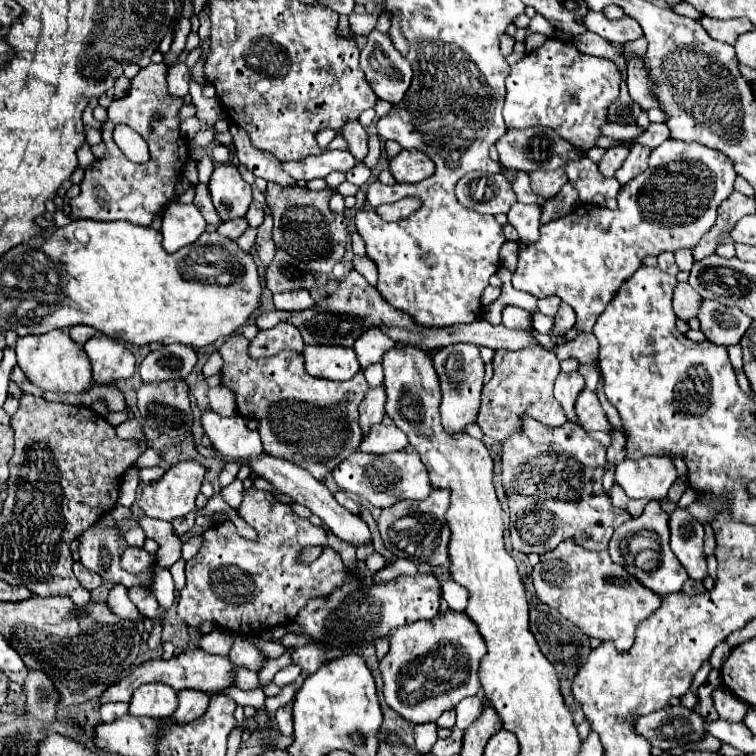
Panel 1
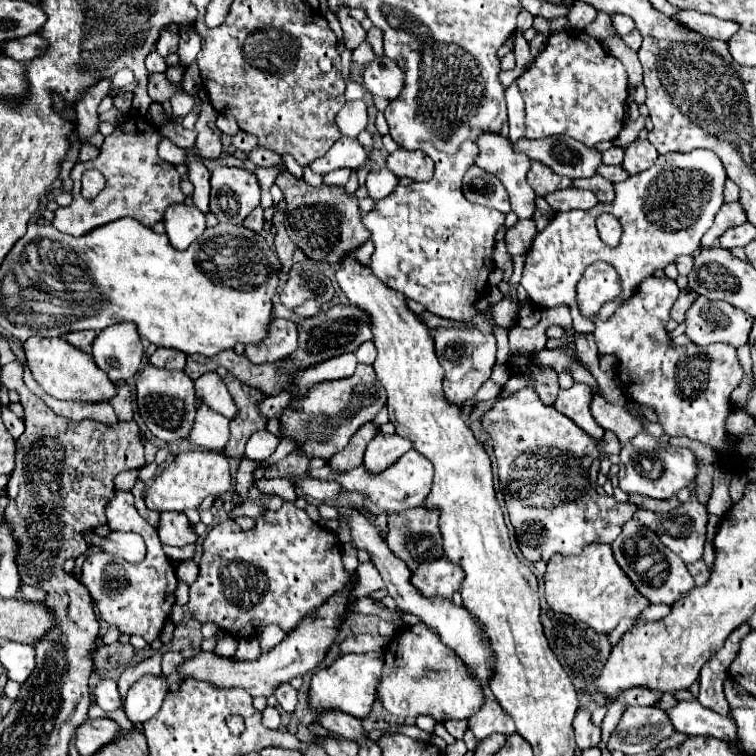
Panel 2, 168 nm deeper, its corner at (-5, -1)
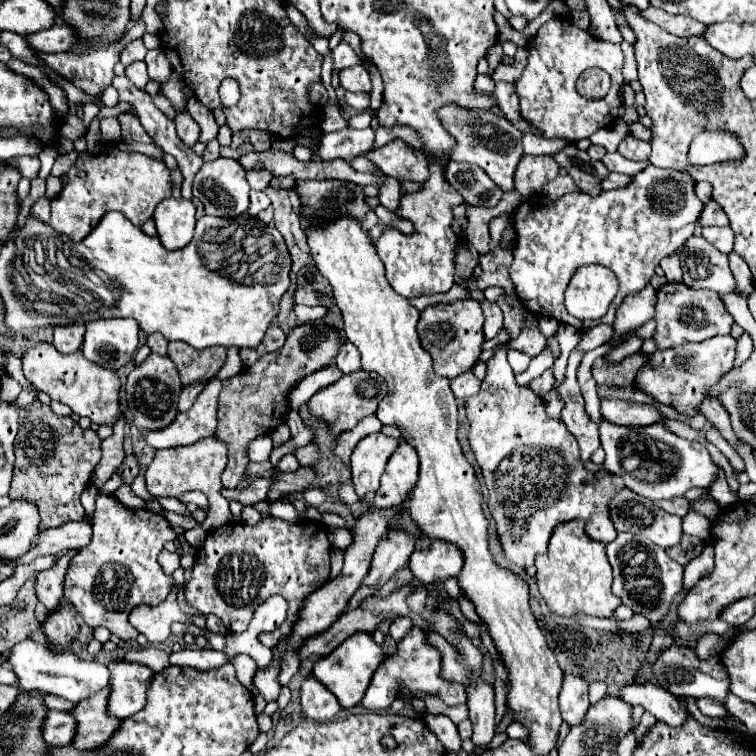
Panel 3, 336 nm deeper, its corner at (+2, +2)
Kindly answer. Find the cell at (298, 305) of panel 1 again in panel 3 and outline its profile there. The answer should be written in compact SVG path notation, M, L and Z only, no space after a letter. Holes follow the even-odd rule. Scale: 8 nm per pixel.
M294 306L294 314L302 324L306 324L306 322L322 320L326 314L326 308L324 306Z

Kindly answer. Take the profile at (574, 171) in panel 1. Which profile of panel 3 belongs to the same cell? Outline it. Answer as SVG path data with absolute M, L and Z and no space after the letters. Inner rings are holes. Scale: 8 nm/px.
M618 152L606 154L606 156L602 158L602 162L604 162L604 166L606 166L610 172L622 172L622 174L628 174L628 176L636 176L636 172L642 172L642 170L650 164L650 162L644 162L644 164L632 162L632 160L628 160L628 158L620 156Z

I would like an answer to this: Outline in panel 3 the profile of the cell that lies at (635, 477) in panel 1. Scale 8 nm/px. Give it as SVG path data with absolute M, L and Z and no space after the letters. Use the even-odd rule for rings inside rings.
M604 418L598 424L602 448L606 452L604 464L600 470L608 470L620 474L630 490L648 498L648 500L670 500L676 496L684 496L690 488L708 488L714 480L718 480L718 466L712 462L706 446L700 442L690 442L686 438L676 436L664 424L652 424L644 428L626 428L618 424L608 424ZM618 430L614 436L608 432Z

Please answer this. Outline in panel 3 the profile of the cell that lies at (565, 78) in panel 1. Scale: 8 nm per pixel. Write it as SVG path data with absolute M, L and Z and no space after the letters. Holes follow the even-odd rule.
M548 20L538 28L538 34L528 42L528 66L522 78L516 82L516 94L520 98L520 114L524 120L542 130L544 138L568 138L578 142L592 136L596 130L612 124L622 116L620 88L624 54L620 44L594 38L588 30L580 30L566 20ZM586 68L602 68L612 76L612 88L602 100L588 100L576 92L576 80Z

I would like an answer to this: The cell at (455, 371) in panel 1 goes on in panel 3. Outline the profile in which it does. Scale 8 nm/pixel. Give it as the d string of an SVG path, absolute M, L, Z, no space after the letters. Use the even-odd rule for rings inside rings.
M456 300L452 304L442 304L442 312L420 312L418 322L418 336L422 342L422 348L426 348L434 360L434 370L438 376L444 376L448 380L472 370L480 356L480 346L484 342L484 314L476 300Z

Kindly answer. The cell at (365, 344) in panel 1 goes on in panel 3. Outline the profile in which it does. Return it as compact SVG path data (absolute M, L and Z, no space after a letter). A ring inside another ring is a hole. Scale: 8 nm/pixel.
M344 342L340 346L340 352L336 354L336 368L342 370L344 374L350 374L350 372L356 372L362 368L360 364L360 352L354 348L354 344L350 342Z

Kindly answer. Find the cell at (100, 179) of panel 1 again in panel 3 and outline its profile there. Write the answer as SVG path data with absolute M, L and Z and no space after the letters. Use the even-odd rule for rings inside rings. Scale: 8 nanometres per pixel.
M108 144L100 156L82 152L76 166L72 166L66 176L68 184L58 198L52 198L50 226L58 234L68 236L72 242L84 240L108 210L118 210L134 226L142 226L148 218L152 218L156 204L172 194L170 170L164 162L146 154L122 152L112 144ZM80 170L86 172L86 178L78 176Z

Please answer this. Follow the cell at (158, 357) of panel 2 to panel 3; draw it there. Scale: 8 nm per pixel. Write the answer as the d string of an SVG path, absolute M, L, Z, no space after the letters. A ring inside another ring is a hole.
M150 334L148 336L148 346L150 346L152 352L164 356L166 354L166 346L168 346L168 340L164 340L164 336L160 336L160 334Z

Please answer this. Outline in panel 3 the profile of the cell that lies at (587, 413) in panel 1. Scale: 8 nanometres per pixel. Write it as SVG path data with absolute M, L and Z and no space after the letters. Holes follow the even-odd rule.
M602 400L600 412L608 422L620 426L650 426L664 420L652 404L636 404L626 400Z

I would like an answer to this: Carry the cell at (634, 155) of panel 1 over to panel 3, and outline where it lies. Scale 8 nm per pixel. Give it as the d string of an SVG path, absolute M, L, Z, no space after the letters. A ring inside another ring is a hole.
M628 134L628 136L620 142L618 152L620 152L624 158L630 158L630 160L648 160L648 156L650 156L650 144Z

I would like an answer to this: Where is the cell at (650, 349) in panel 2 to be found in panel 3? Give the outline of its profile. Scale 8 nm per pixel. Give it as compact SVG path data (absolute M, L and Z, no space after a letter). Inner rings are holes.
M714 336L700 344L684 344L668 350L650 354L650 362L638 370L636 384L638 390L650 394L654 400L674 406L686 416L696 416L698 404L706 398L704 390L720 380L730 368L734 368L736 358L736 340L732 336Z

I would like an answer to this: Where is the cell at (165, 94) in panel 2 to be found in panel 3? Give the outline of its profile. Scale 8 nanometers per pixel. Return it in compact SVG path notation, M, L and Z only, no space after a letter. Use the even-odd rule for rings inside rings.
M134 62L126 68L126 76L134 82L136 88L144 88L148 82L148 72L146 72L146 64L144 62Z

